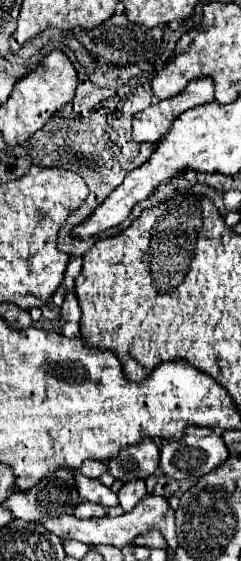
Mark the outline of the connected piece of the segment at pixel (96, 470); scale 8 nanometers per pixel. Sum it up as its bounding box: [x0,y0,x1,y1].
[81,461,105,477]

